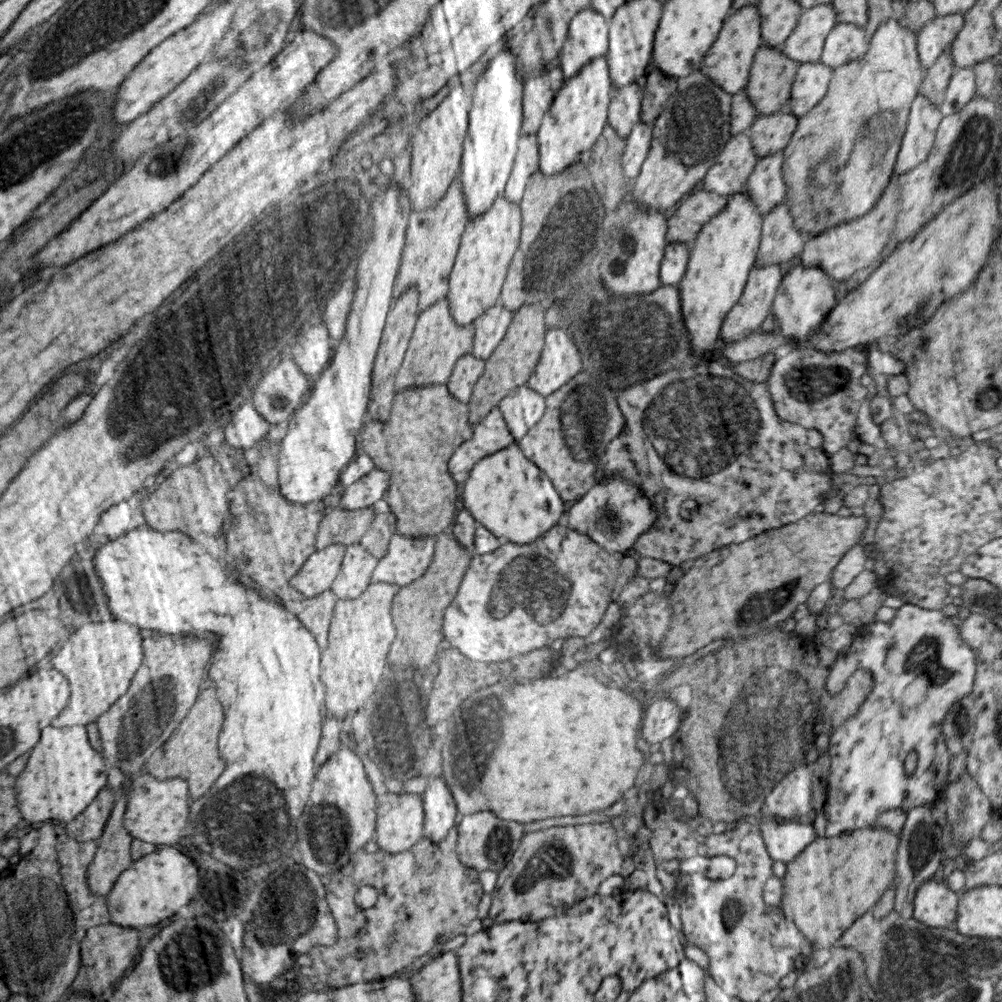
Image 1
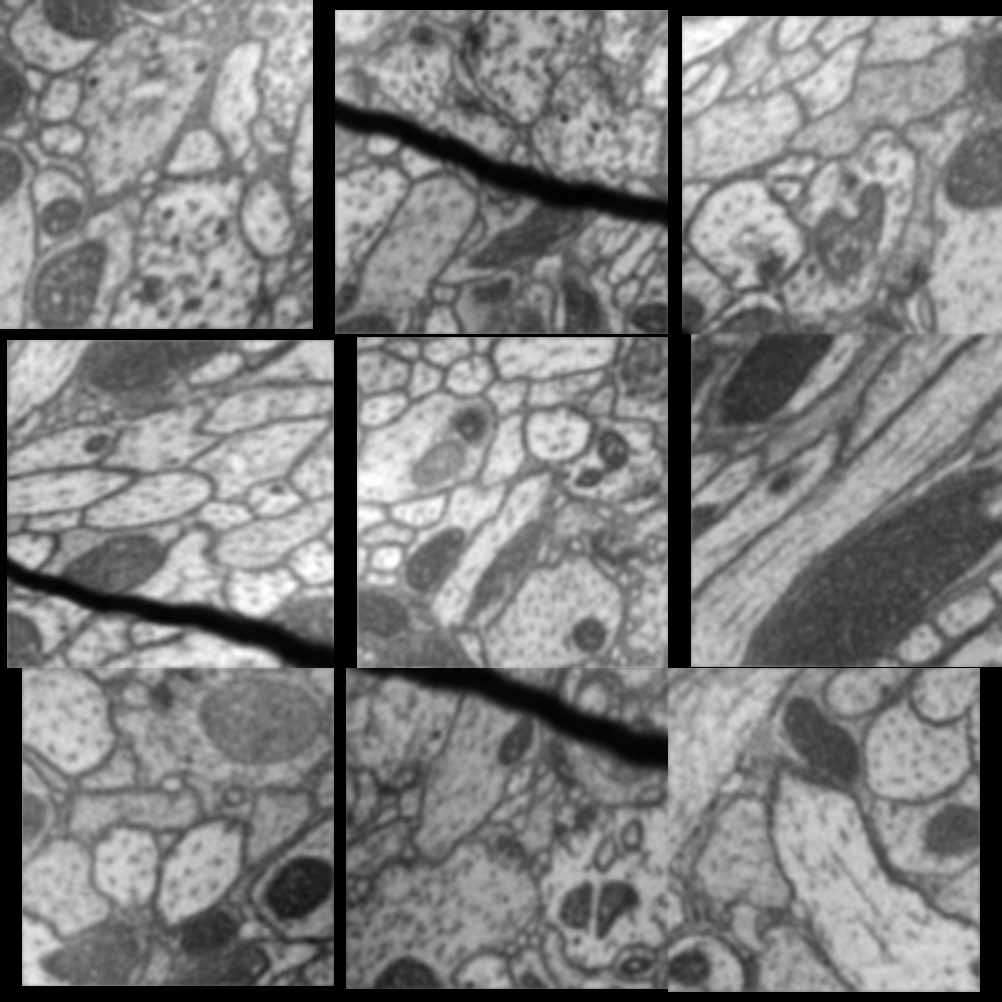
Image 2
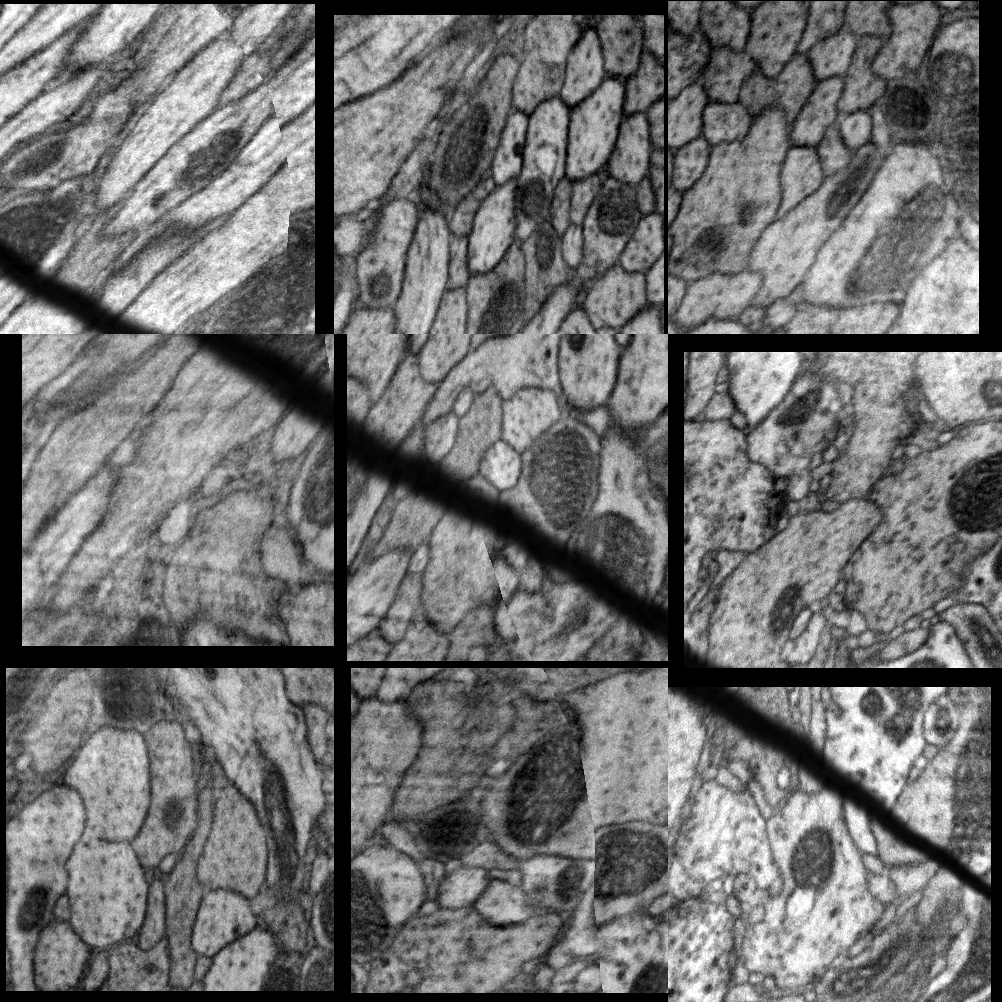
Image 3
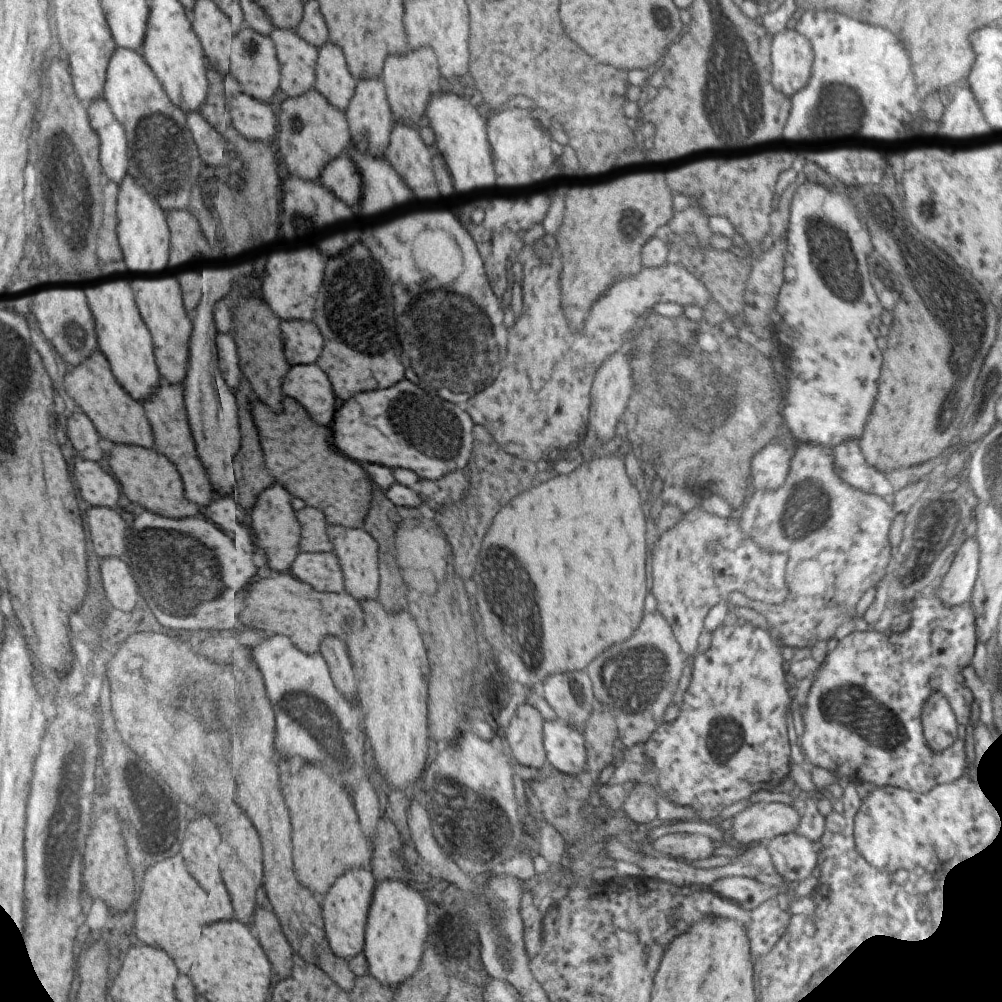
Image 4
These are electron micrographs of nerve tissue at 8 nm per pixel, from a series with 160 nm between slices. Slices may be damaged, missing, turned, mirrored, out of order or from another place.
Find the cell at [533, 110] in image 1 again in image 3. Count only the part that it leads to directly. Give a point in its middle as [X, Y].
[462, 222]

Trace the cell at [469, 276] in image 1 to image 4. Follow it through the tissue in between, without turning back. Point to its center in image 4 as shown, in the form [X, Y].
[158, 297]

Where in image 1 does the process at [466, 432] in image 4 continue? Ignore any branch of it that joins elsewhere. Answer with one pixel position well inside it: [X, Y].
[517, 500]

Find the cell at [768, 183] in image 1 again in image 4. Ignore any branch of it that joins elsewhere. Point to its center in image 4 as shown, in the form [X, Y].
[336, 83]

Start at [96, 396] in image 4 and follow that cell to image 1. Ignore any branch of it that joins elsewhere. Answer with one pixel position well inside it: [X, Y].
[430, 249]

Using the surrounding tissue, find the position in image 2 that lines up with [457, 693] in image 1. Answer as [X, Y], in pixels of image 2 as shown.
[952, 134]

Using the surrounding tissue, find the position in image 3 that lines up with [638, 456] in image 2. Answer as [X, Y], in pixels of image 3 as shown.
[791, 434]

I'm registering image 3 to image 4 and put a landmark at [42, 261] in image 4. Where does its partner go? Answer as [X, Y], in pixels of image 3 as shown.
[410, 201]

